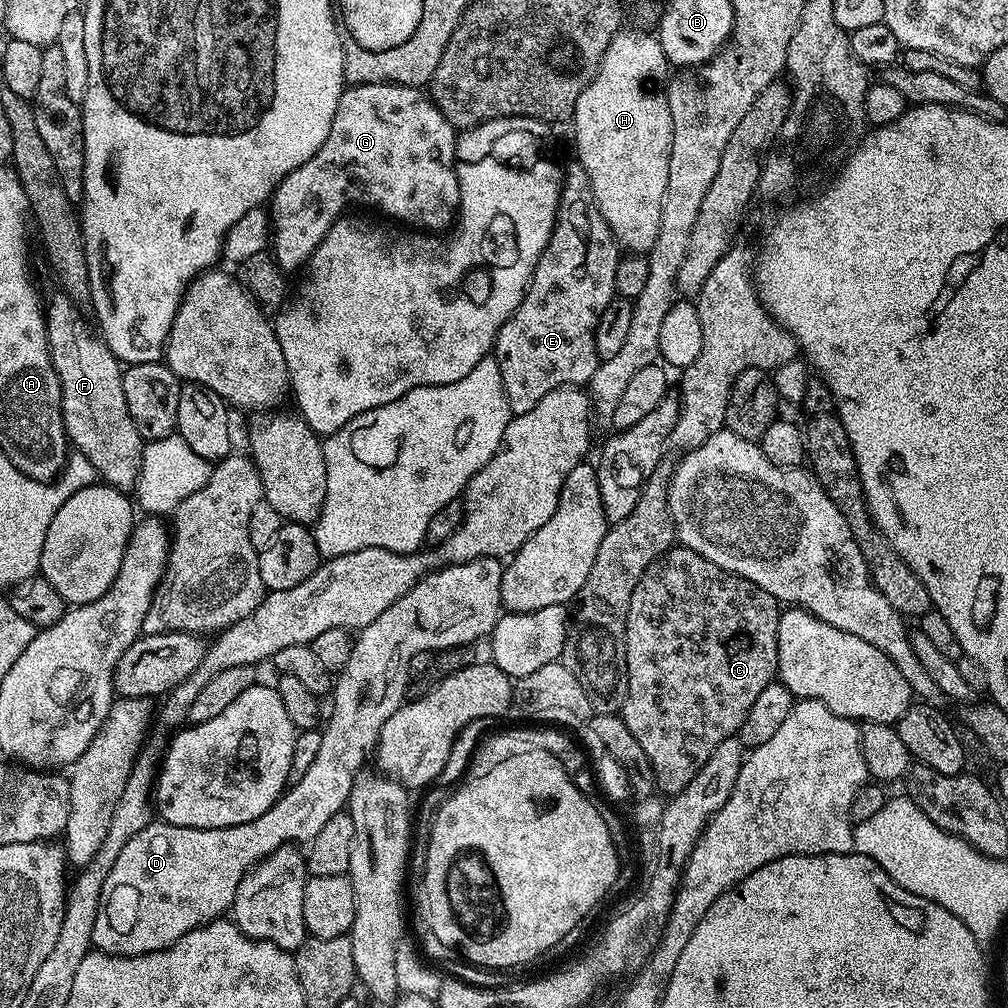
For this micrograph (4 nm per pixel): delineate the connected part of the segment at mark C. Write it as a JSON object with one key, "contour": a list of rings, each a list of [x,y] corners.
{"contour":[[[673,546],[667,549],[663,556],[657,558],[645,570],[642,578],[638,578],[638,586],[634,586],[634,594],[630,594],[630,610],[626,614],[626,634],[624,635],[628,693],[618,714],[626,722],[626,730],[630,730],[630,734],[634,734],[636,741],[642,745],[642,750],[646,750],[646,758],[650,758],[650,766],[654,770],[656,787],[661,793],[665,792],[665,797],[671,798],[682,790],[686,790],[690,778],[694,778],[694,774],[698,774],[698,770],[706,766],[706,758],[714,754],[718,742],[726,742],[726,738],[739,733],[742,722],[746,722],[746,714],[750,706],[754,706],[755,700],[758,699],[758,694],[762,694],[762,690],[766,690],[766,686],[770,686],[777,679],[778,622],[781,611],[780,601],[766,594],[766,590],[754,586],[754,582],[714,566],[714,562],[702,558],[702,554],[683,546]]]}

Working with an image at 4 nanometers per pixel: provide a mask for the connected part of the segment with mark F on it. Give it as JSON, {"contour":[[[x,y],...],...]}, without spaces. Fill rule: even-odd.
{"contour":[[[57,294],[46,304],[48,321],[48,349],[52,355],[52,365],[60,376],[62,390],[62,418],[64,429],[68,435],[68,443],[75,451],[80,452],[94,466],[97,477],[111,488],[128,494],[136,487],[139,471],[142,470],[143,452],[146,441],[138,434],[138,426],[134,426],[134,418],[130,418],[130,410],[126,406],[126,394],[122,390],[121,361],[109,350],[108,345],[94,331],[93,325],[84,321],[85,313],[77,308],[68,296]]]}

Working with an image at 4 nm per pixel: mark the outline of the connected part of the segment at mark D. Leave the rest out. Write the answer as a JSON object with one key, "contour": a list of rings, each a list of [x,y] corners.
{"contour":[[[494,556],[461,564],[446,564],[429,572],[413,588],[406,590],[406,594],[402,594],[402,598],[398,598],[390,610],[382,610],[382,614],[378,614],[370,626],[359,629],[350,650],[350,659],[335,677],[330,692],[332,717],[329,720],[327,717],[323,725],[322,746],[314,757],[314,766],[310,766],[300,780],[283,792],[274,806],[266,810],[266,814],[258,814],[254,822],[242,822],[238,826],[225,828],[191,828],[153,822],[146,826],[146,830],[134,834],[134,838],[122,846],[122,854],[118,854],[118,862],[110,866],[110,874],[106,874],[98,918],[94,918],[93,945],[112,956],[141,956],[166,950],[190,930],[221,919],[231,909],[242,878],[255,864],[285,845],[299,845],[299,840],[311,842],[318,830],[322,830],[322,826],[334,818],[334,814],[345,811],[350,790],[358,773],[365,767],[364,759],[367,756],[369,759],[370,750],[375,749],[382,726],[386,726],[386,718],[390,718],[390,714],[394,714],[394,710],[405,703],[412,659],[419,652],[431,653],[433,650],[475,645],[479,636],[487,637],[499,622],[502,615],[500,595],[503,573],[504,564]]]}

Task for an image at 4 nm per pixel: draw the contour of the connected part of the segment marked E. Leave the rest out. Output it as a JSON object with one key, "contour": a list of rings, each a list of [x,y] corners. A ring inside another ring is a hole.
{"contour":[[[572,162],[564,172],[564,189],[560,191],[560,205],[556,211],[556,225],[550,234],[550,242],[534,270],[528,289],[514,314],[498,330],[494,355],[502,374],[502,386],[506,390],[506,402],[512,416],[530,414],[550,390],[589,383],[601,358],[594,346],[594,330],[602,312],[616,296],[614,274],[618,274],[618,262],[622,249],[617,244],[606,218],[598,210],[586,178],[586,170],[578,162]]]}

